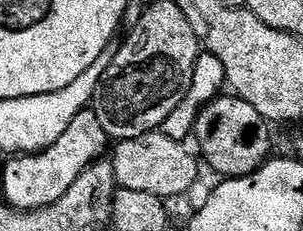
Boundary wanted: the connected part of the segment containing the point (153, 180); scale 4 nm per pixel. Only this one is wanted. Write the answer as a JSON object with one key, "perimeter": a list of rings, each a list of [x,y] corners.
{"perimeter":[[[160,137],[160,142],[155,140],[140,140],[119,148],[113,159],[115,180],[120,187],[132,190],[132,195],[152,194],[155,198],[179,198],[187,194],[195,186],[199,178],[200,163],[190,158],[183,146],[176,144],[170,138]]]}

